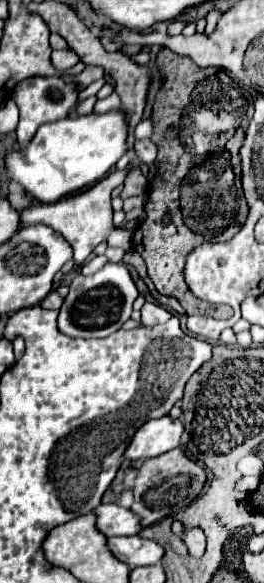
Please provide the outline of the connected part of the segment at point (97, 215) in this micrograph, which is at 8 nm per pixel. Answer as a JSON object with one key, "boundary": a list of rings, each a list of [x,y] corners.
{"boundary":[[[128,164],[124,170],[111,171],[109,175],[105,175],[101,181],[97,181],[95,185],[91,185],[87,191],[71,195],[71,197],[63,197],[57,203],[49,203],[49,205],[29,205],[25,209],[19,209],[19,227],[27,227],[27,225],[35,225],[35,223],[45,223],[49,227],[53,227],[55,231],[59,231],[69,245],[75,251],[75,263],[81,267],[85,263],[85,259],[93,253],[93,249],[107,241],[107,247],[119,247],[129,251],[131,249],[131,231],[125,231],[121,227],[113,225],[113,209],[111,209],[111,191],[123,183],[125,173],[127,175],[131,164]]]}

